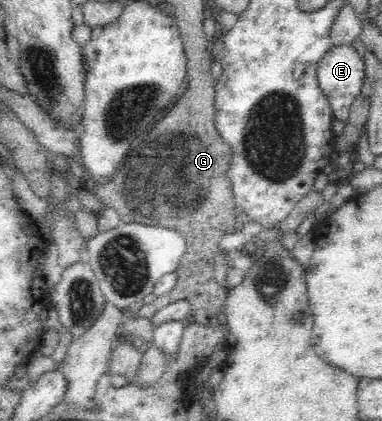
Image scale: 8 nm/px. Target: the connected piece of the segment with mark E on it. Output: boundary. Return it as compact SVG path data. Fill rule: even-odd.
M332 46L317 66L317 80L336 120L347 120L352 101L361 93L364 61L352 46Z

